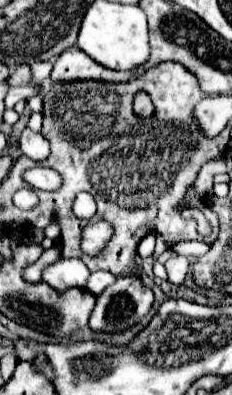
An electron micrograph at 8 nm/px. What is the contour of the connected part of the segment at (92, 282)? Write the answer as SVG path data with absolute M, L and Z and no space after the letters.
M105 271L91 273L91 275L89 275L89 279L87 279L85 289L89 289L93 295L99 295L105 287L113 285L115 281L117 281L117 277L115 277L115 275L111 275L111 273L105 273Z

